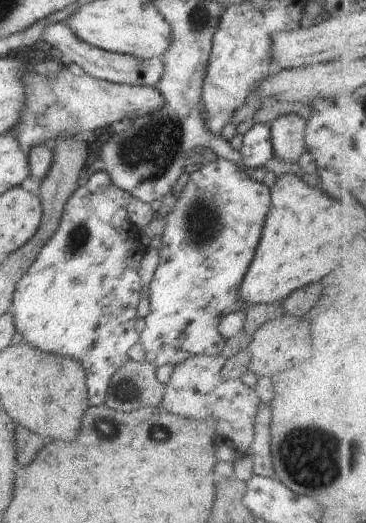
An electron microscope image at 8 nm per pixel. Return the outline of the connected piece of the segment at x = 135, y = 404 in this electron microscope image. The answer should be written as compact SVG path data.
M128 360L110 379L106 407L130 413L137 409L160 407L165 385L156 375L156 367L148 360Z

